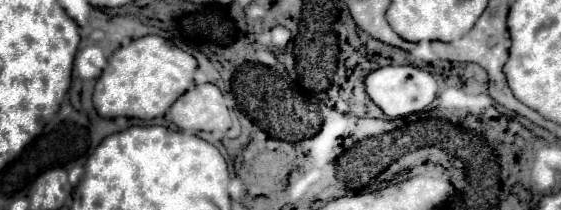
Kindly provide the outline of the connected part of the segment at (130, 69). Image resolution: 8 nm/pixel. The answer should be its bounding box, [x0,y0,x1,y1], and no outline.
[93,35,197,119]

